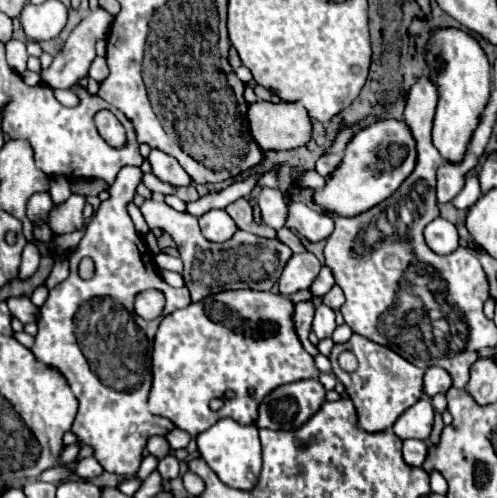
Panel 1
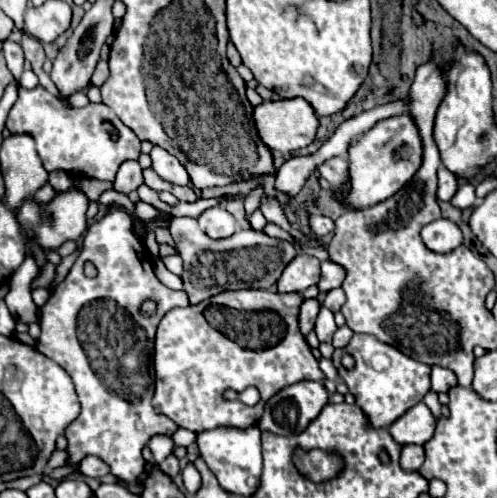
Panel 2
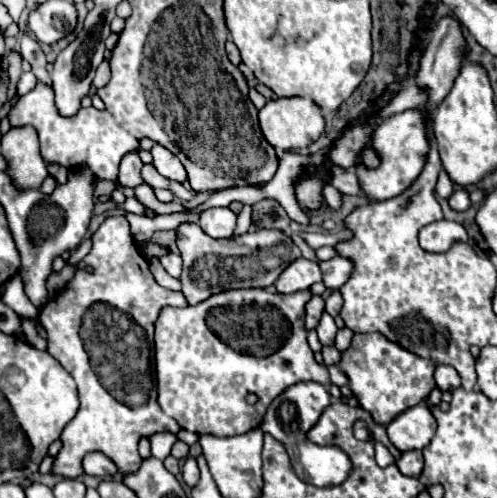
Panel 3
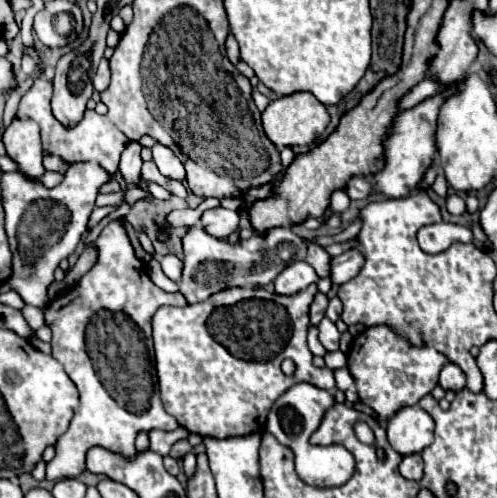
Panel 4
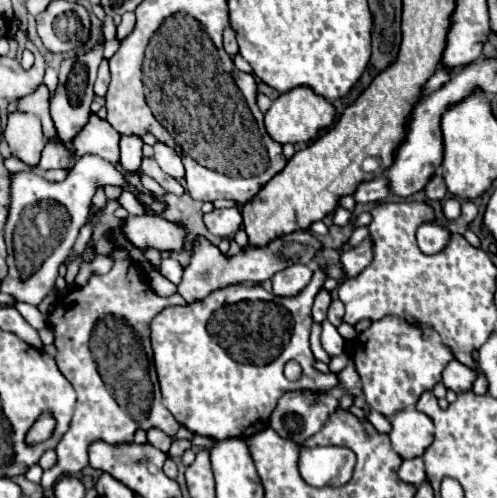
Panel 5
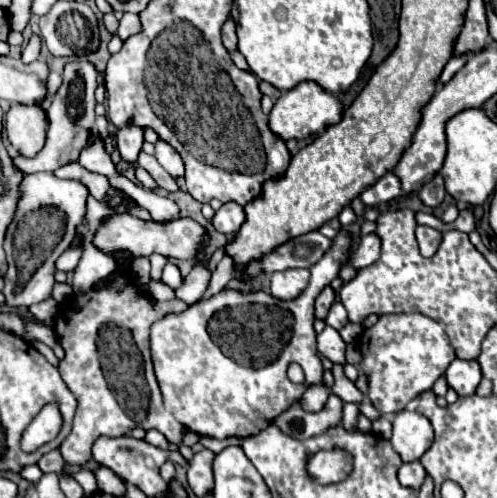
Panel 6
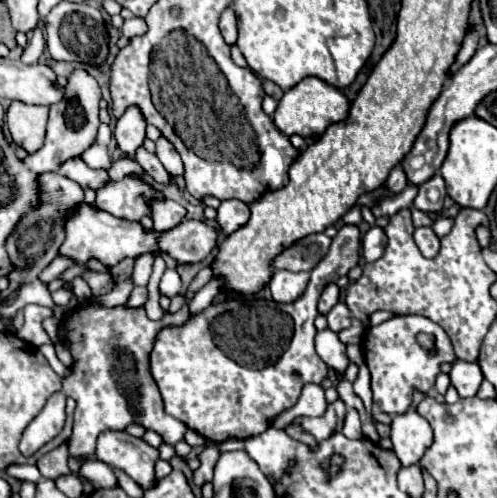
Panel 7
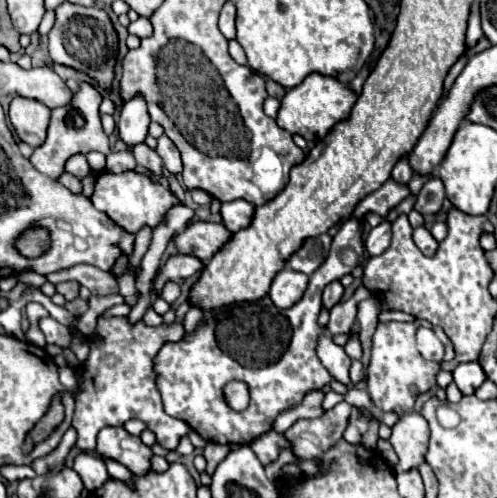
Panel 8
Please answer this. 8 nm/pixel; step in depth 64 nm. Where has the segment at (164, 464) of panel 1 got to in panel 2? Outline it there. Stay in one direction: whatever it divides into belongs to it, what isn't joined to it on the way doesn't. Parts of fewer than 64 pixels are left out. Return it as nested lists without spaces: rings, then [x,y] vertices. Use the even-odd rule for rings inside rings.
[[[170,454],[162,464],[160,464],[160,468],[162,468],[162,472],[166,472],[168,476],[176,476],[178,472],[180,472],[180,466],[178,466],[178,458],[174,456],[174,454]]]

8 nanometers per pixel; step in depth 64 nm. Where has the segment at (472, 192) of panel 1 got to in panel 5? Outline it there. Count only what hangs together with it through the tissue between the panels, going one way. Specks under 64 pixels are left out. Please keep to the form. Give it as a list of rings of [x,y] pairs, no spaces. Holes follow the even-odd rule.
[[[448,198],[448,200],[444,202],[444,216],[446,216],[448,220],[454,220],[454,218],[460,216],[460,202],[458,202],[456,198]]]

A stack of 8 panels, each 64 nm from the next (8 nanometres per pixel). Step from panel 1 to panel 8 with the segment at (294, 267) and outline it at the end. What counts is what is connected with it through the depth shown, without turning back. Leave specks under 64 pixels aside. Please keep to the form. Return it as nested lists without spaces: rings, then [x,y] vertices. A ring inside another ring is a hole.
[[[284,268],[272,280],[270,298],[272,298],[274,306],[284,310],[284,308],[294,306],[302,298],[306,286],[308,286],[308,276],[304,276],[302,272],[296,272],[292,268]]]

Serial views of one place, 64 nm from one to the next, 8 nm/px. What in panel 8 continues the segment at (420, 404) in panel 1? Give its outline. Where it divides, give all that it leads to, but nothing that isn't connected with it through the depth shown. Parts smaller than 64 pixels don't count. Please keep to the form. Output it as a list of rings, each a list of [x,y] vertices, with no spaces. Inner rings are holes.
[[[414,412],[404,414],[400,422],[392,428],[390,444],[400,458],[398,468],[402,472],[418,468],[424,462],[424,454],[428,450],[428,436],[428,422]]]

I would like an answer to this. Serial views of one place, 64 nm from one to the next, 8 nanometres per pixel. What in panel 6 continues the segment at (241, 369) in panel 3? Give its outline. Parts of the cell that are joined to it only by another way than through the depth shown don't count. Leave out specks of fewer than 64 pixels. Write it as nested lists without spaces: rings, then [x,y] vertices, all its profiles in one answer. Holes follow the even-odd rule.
[[[340,230],[336,238],[332,240],[330,250],[322,256],[318,264],[310,268],[312,272],[310,284],[296,300],[288,300],[288,302],[274,300],[272,296],[266,296],[264,292],[246,294],[238,290],[222,290],[220,294],[212,296],[206,302],[192,304],[182,314],[170,314],[164,320],[158,320],[152,326],[150,340],[152,340],[154,374],[158,378],[158,384],[164,396],[164,408],[170,414],[174,414],[176,420],[182,422],[188,430],[200,436],[210,436],[218,440],[224,440],[228,436],[246,438],[268,428],[280,412],[284,412],[294,402],[298,402],[308,384],[322,384],[324,368],[316,352],[316,332],[312,326],[316,320],[314,298],[322,292],[324,286],[328,286],[334,278],[338,278],[342,264],[346,264],[350,258],[350,248],[352,248],[352,236],[346,230]],[[292,362],[302,366],[306,374],[304,384],[292,384],[288,380],[286,368]]]

